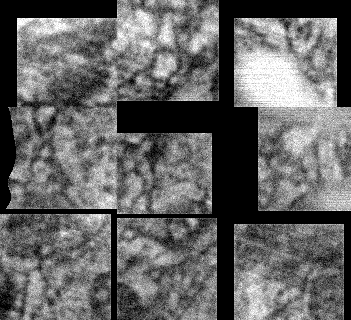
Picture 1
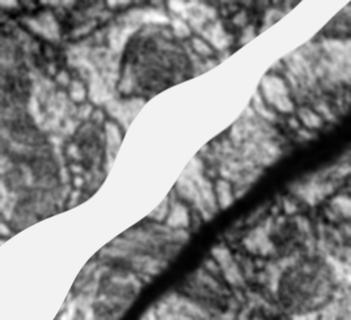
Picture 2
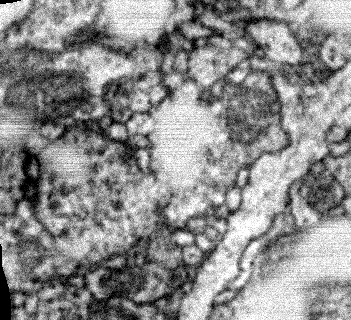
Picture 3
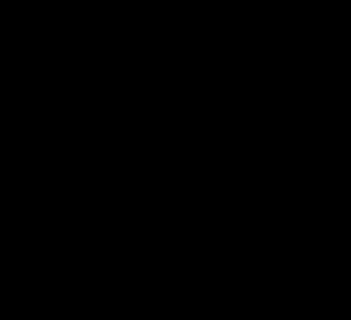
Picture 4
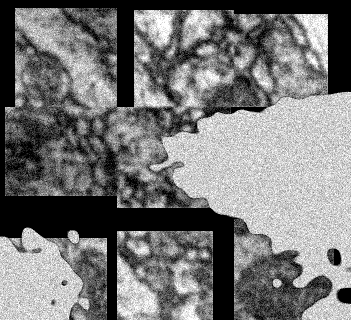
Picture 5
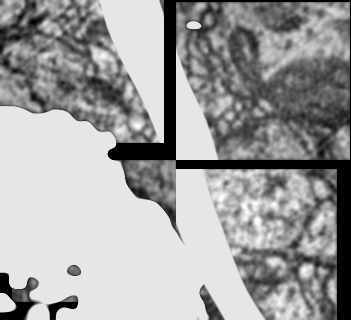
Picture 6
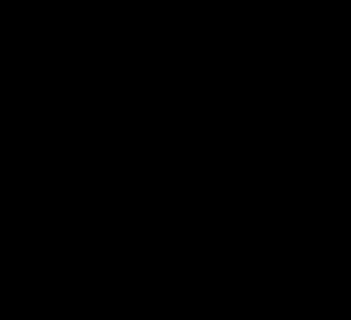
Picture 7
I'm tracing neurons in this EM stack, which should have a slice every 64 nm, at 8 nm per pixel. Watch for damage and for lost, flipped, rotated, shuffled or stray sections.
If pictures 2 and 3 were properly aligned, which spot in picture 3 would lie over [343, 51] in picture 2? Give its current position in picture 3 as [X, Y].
[110, 61]

